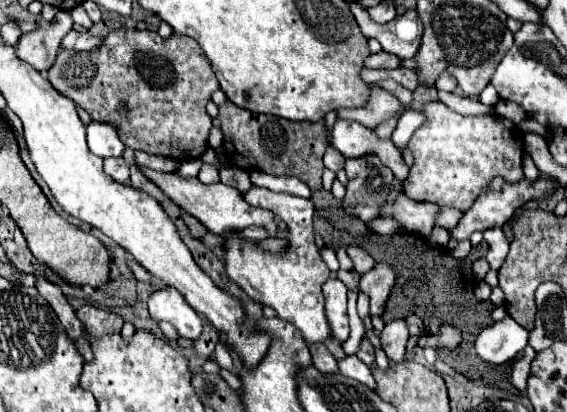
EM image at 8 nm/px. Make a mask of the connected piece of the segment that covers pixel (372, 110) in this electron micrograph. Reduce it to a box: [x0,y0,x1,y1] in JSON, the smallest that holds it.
[337,87,401,129]

